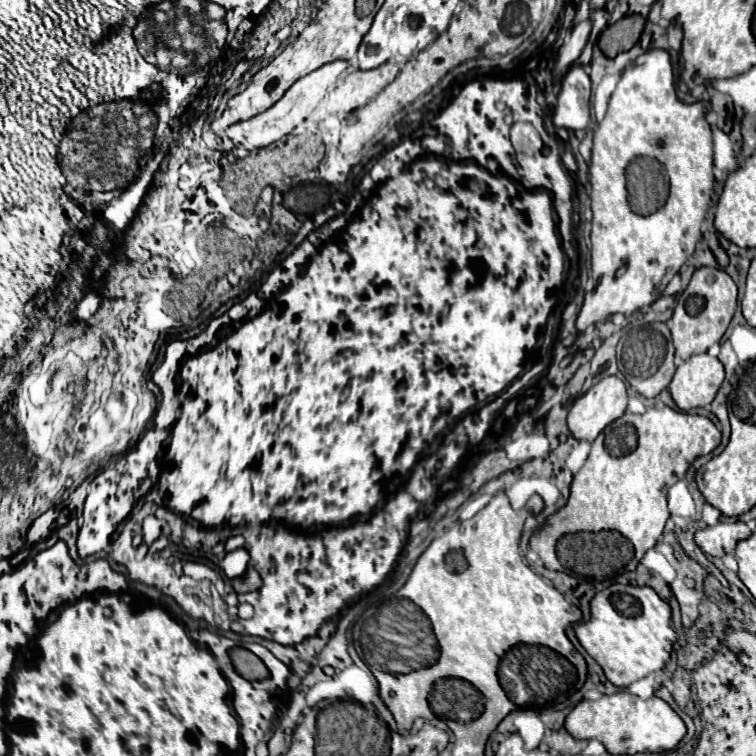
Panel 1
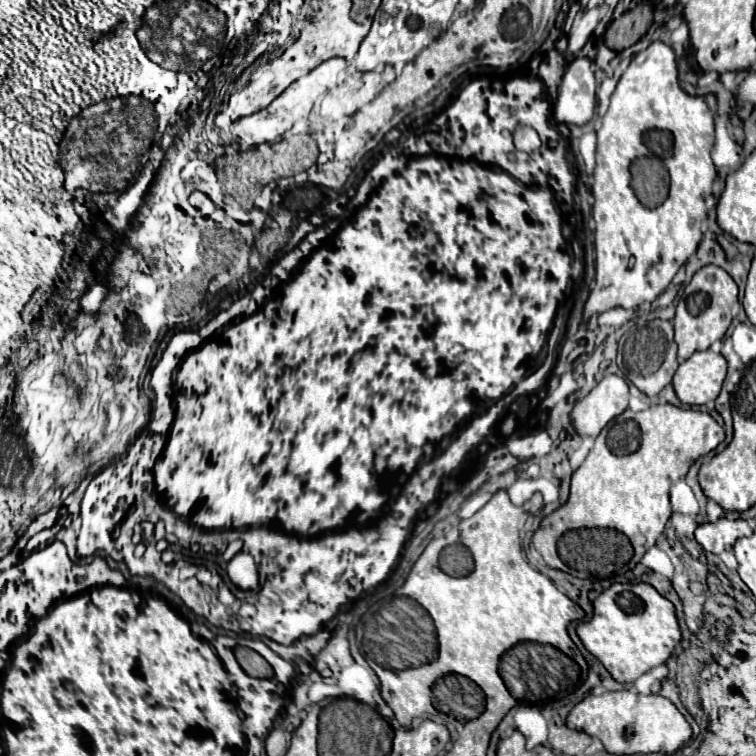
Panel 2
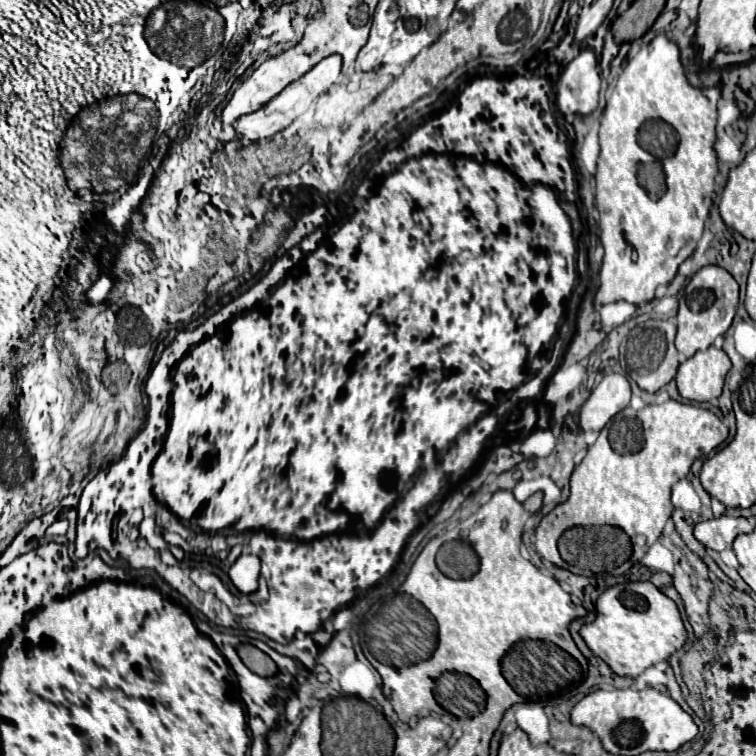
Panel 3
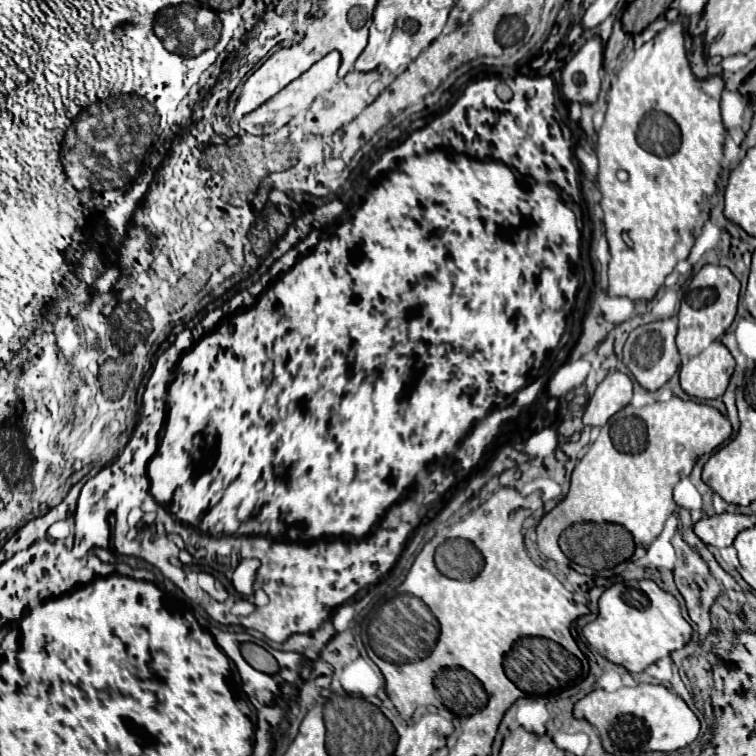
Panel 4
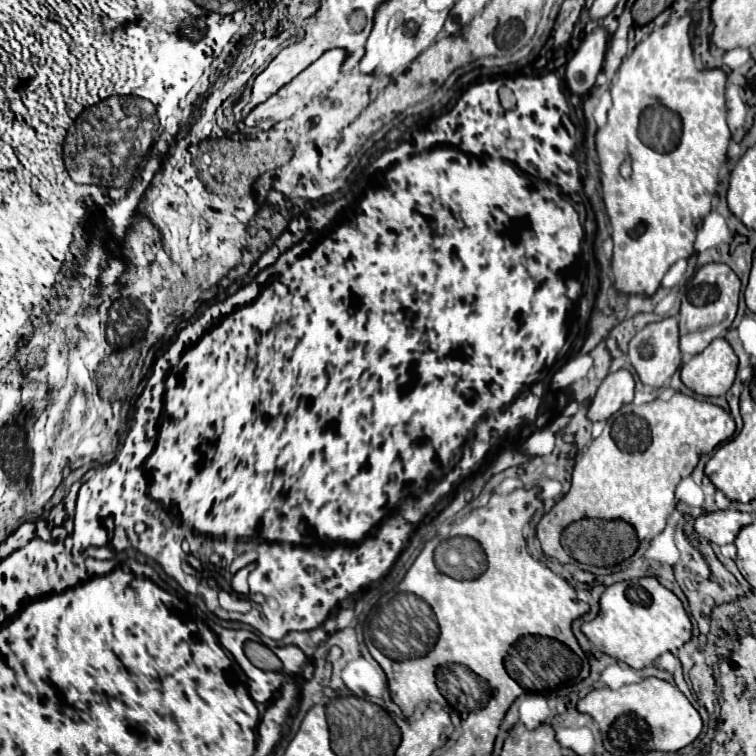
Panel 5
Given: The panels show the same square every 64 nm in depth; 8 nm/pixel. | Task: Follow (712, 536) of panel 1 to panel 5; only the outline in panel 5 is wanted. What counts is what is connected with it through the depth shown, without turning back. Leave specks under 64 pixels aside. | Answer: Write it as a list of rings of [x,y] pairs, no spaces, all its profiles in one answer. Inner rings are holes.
[[[728,508],[728,510],[714,510],[714,512],[700,514],[696,518],[694,528],[702,538],[708,538],[710,542],[720,546],[720,544],[734,542],[740,528],[748,524],[752,524],[752,514]]]

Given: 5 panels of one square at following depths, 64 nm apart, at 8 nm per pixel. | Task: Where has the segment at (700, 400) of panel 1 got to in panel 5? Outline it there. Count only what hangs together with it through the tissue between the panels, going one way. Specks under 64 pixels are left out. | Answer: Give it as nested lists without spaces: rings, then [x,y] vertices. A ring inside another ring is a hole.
[[[716,338],[708,348],[682,366],[682,382],[696,394],[722,396],[736,378],[738,356],[726,338]]]

